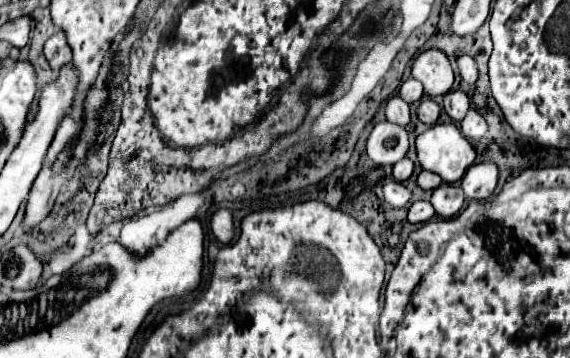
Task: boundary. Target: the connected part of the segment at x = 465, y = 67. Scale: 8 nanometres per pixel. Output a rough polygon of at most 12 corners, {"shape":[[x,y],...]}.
{"shape":[[470,55],[458,57],[460,77],[470,85],[478,79],[476,61]]}

